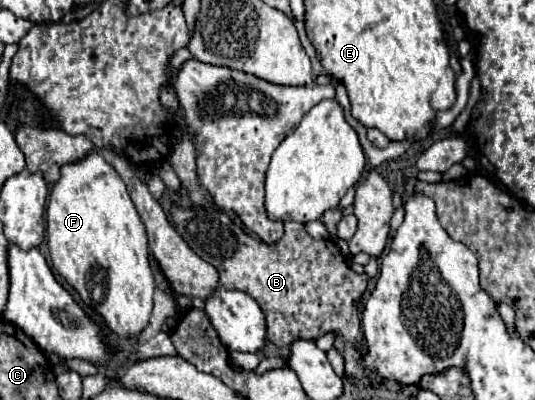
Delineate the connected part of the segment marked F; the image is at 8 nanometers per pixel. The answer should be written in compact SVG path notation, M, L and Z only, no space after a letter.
M93 151L83 161L61 167L61 179L53 185L47 207L47 239L53 267L77 291L81 301L89 303L93 311L99 313L111 333L119 339L129 339L147 327L153 311L155 279L149 265L145 225L127 193L125 183L101 157L101 153Z

